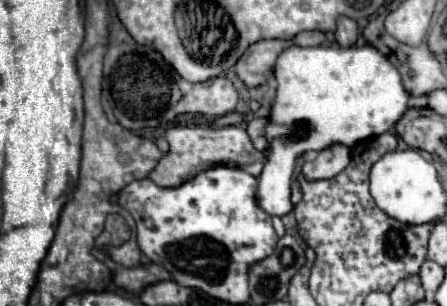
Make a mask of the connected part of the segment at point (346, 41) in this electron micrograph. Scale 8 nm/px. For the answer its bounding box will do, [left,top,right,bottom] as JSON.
[336,16,358,48]

